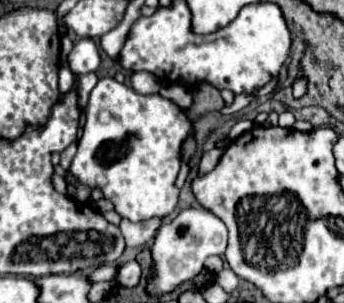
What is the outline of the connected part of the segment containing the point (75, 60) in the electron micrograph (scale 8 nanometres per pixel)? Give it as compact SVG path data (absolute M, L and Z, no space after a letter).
M84 38L84 40L76 42L70 52L68 62L70 62L70 70L74 74L96 72L100 66L100 52L98 52L96 42L92 38Z

